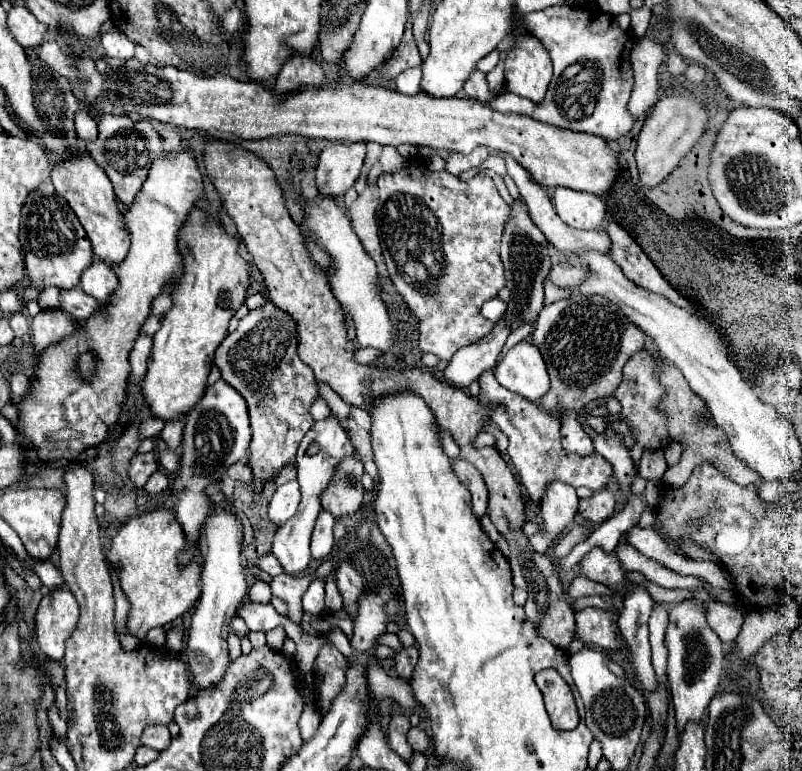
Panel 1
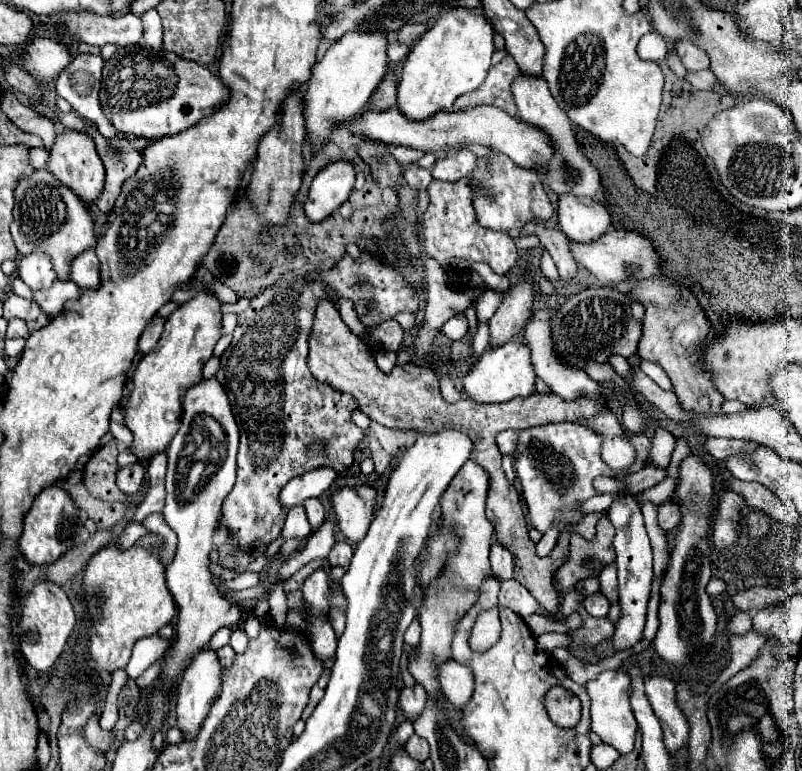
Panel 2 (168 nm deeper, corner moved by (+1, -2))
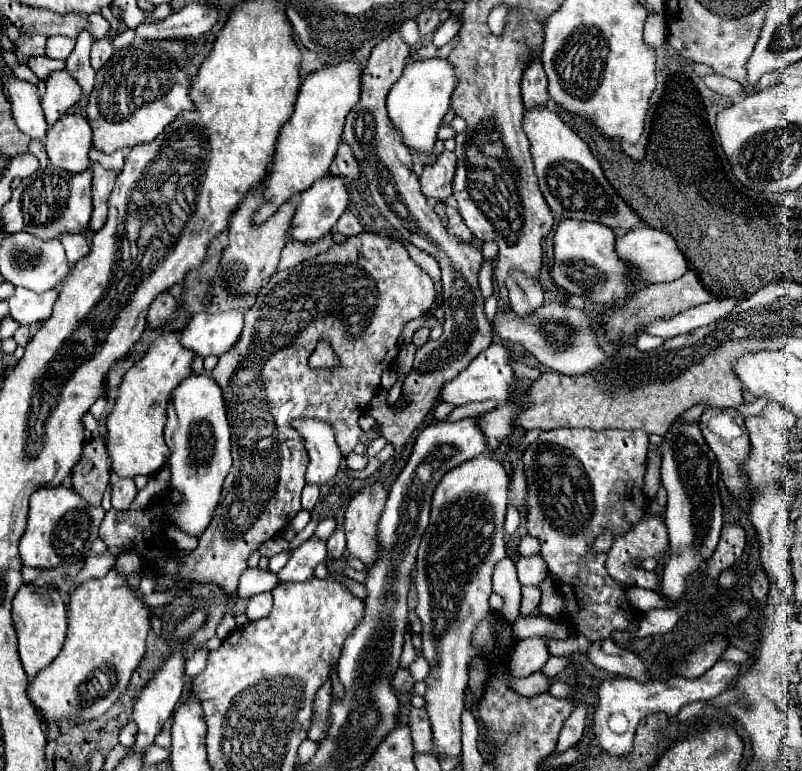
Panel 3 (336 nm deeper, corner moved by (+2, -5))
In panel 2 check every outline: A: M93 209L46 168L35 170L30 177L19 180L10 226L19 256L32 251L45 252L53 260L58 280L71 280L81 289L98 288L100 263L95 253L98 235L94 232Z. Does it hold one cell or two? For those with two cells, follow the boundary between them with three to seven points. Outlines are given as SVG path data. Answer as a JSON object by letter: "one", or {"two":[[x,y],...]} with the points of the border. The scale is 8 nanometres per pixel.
{"A":{"two":[[94,248],[85,248],[71,260],[69,264],[69,279]]}}

